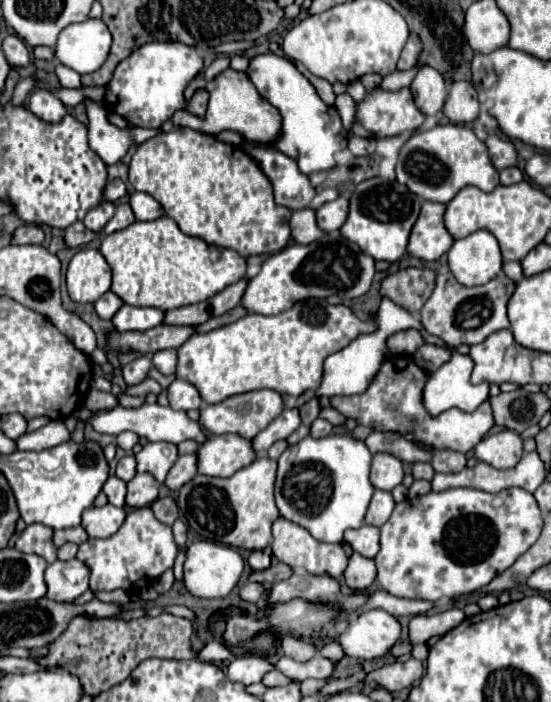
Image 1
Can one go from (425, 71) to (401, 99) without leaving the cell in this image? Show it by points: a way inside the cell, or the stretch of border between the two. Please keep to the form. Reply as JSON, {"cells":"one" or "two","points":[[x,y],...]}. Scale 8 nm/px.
{"cells":"two","points":[[411,87],[411,91],[413,92],[413,97],[416,106],[429,119]]}

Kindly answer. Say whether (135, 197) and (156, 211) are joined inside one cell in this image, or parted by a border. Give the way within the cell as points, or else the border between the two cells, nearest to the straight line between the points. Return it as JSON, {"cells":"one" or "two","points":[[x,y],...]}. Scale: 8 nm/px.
{"cells":"one","points":[[141,211]]}

